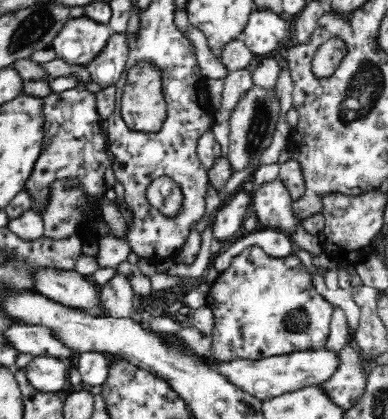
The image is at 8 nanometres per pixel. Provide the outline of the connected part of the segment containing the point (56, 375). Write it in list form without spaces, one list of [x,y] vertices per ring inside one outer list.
[[[34,356],[26,366],[26,373],[36,390],[57,393],[68,380],[69,363],[52,356]]]

